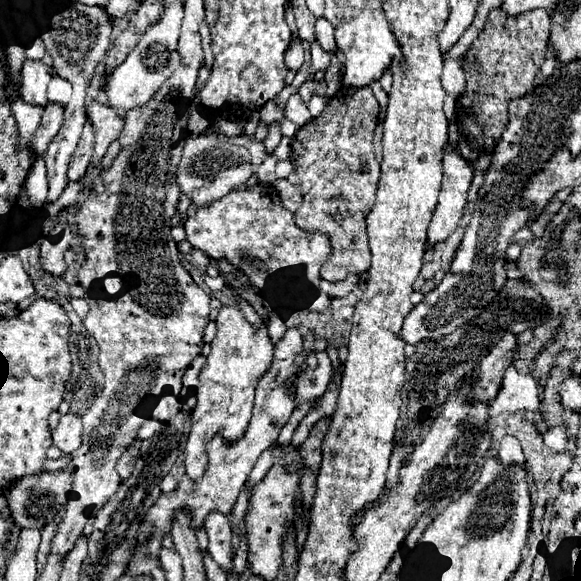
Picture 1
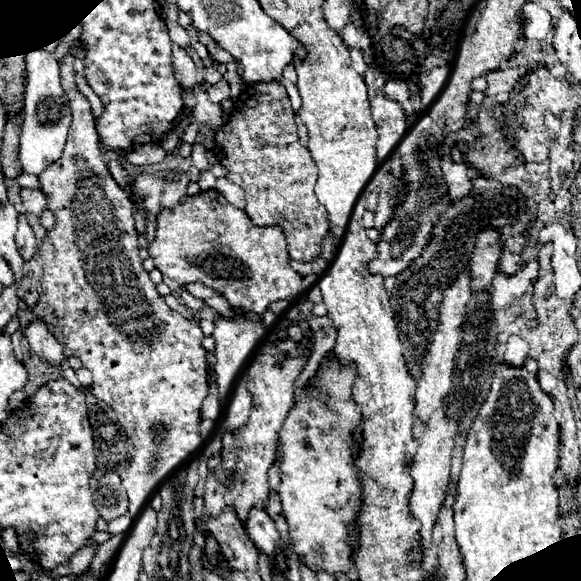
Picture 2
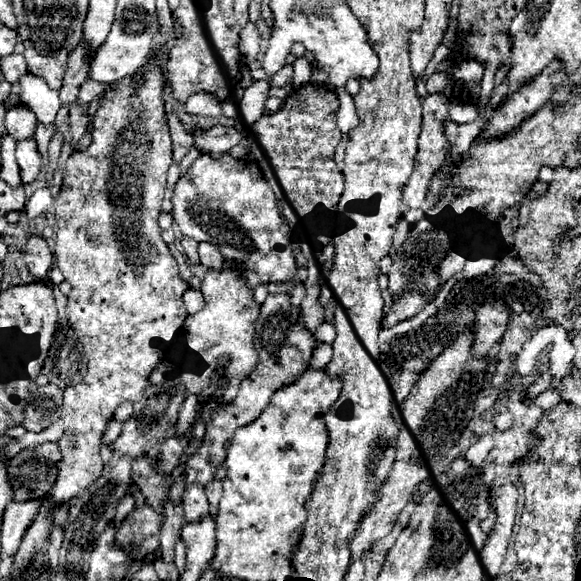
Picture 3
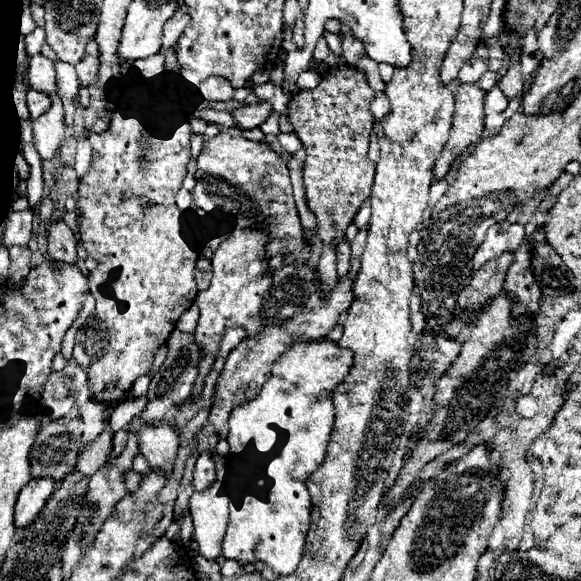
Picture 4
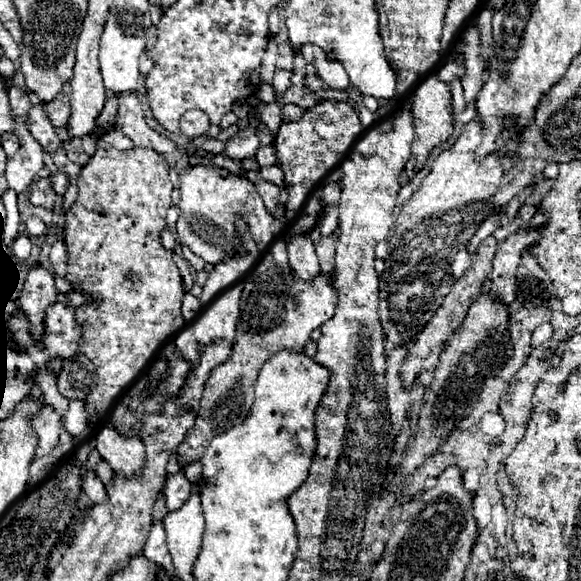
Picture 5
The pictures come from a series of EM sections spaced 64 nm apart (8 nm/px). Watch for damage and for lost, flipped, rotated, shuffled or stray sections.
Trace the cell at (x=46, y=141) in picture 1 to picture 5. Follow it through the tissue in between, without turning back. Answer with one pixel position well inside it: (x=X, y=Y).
(x=11, y=143)

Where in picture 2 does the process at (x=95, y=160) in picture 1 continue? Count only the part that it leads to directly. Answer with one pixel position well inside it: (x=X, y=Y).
(x=35, y=200)

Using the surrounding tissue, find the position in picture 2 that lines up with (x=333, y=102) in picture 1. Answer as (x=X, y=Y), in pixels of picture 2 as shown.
(x=240, y=98)

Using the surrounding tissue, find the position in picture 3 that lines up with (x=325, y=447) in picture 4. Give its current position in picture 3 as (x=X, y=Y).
(x=322, y=468)

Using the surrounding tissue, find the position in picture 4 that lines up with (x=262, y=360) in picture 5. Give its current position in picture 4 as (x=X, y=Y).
(x=285, y=340)

